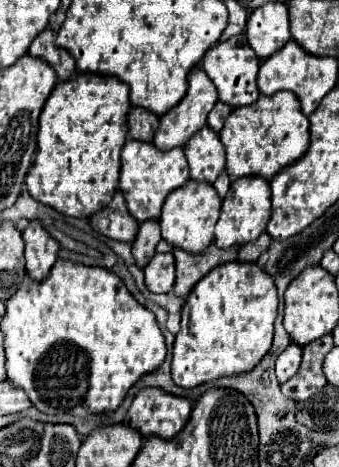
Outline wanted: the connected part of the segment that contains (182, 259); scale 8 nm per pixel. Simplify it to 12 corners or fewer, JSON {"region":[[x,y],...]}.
{"region":[[239,246],[201,254],[173,250],[175,294],[185,298],[215,266],[237,260]]}

